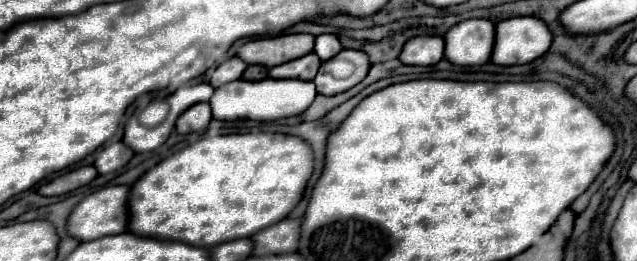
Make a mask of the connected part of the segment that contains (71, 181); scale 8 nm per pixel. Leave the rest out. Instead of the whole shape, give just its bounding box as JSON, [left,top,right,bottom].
[39,166,97,196]

